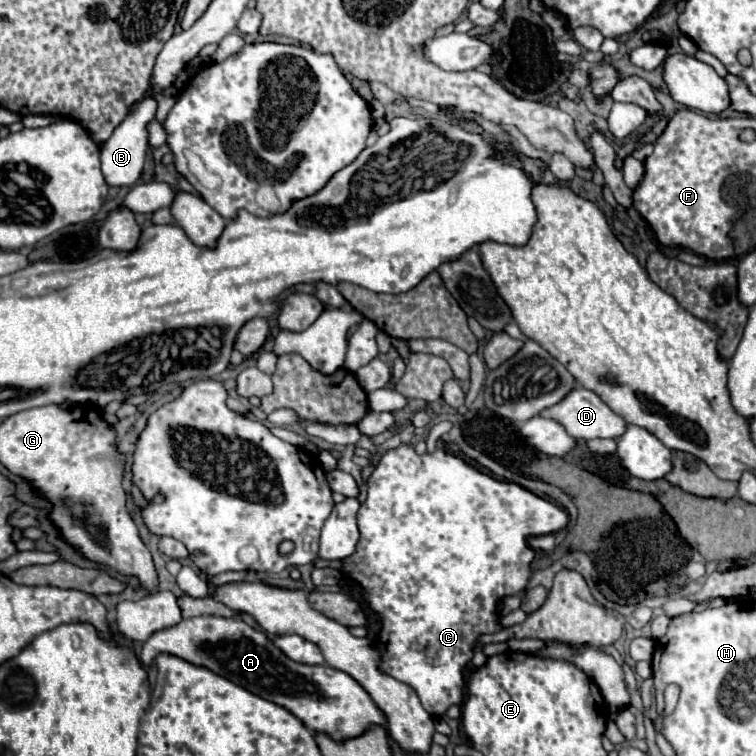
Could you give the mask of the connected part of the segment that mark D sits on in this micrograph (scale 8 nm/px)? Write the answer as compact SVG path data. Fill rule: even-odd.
M581 385L571 389L559 403L543 409L541 417L557 421L575 439L593 439L593 437L611 437L611 439L615 439L615 437L621 437L621 433L627 427L627 423L621 421L621 417L617 417L617 413L613 413L593 391L581 389Z

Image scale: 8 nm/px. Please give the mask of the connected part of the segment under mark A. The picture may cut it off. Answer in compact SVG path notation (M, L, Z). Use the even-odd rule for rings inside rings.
M213 615L181 619L173 627L155 631L143 643L139 659L145 667L151 667L159 653L169 653L191 665L207 667L235 685L289 709L311 733L319 731L341 733L341 737L357 737L365 725L381 725L385 721L385 715L375 707L371 697L353 677L327 665L303 665L289 659L263 631L249 627L241 619Z

